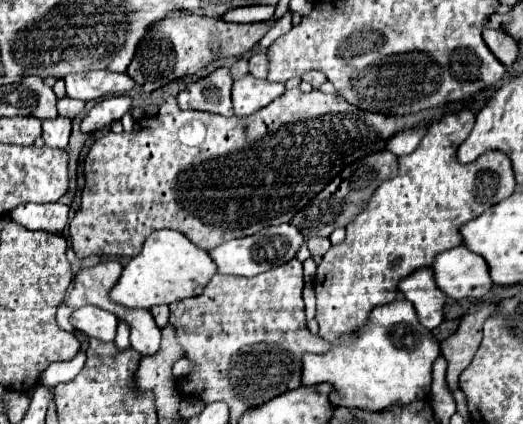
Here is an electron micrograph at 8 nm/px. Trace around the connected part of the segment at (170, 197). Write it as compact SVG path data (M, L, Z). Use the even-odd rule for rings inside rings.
M287 89L279 99L253 115L223 117L205 111L183 111L171 95L159 107L157 115L135 121L133 131L109 131L91 145L83 163L85 189L81 195L81 209L69 223L71 245L79 259L89 255L133 257L153 231L171 227L181 231L197 247L209 251L225 241L253 235L271 225L289 223L345 165L385 149L391 135L415 125L427 115L429 113L423 111L417 117L387 117L355 109L341 95Z

